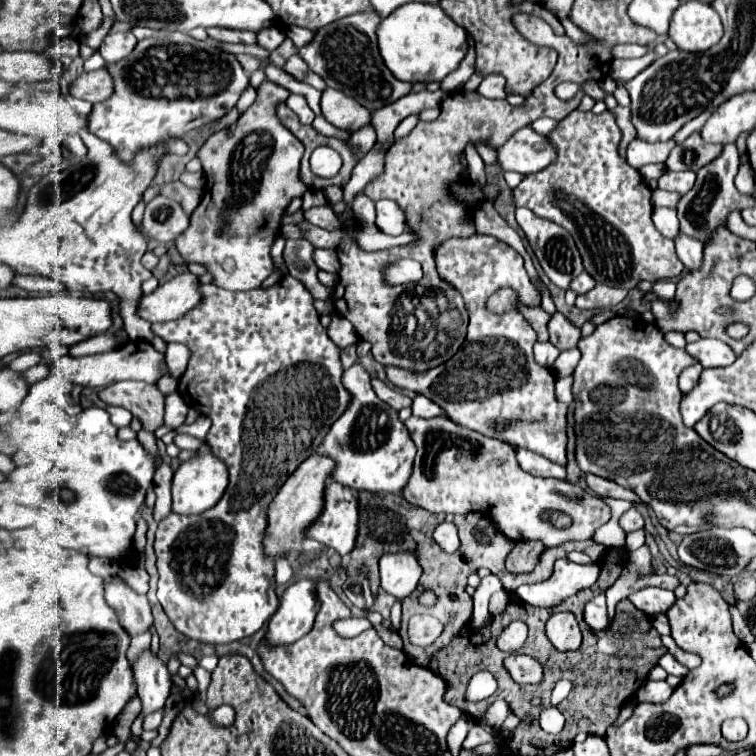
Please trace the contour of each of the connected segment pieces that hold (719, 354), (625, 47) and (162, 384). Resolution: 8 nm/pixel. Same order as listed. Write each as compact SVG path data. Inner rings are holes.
M697 340L693 344L687 344L685 350L703 366L703 368L721 368L721 366L729 366L735 362L735 352L721 340Z
M619 44L619 46L613 46L611 52L615 58L639 58L647 52L647 48L637 44Z
M165 374L159 382L157 382L157 388L165 394L165 396L169 396L169 394L173 394L173 392L177 392L177 380L173 378L173 376L169 376L169 374Z

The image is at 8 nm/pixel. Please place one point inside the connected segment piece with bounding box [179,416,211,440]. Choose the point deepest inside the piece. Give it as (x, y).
(200, 427)

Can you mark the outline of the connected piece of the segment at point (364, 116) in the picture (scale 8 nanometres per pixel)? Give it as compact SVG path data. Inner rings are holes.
M325 88L321 96L321 110L329 124L333 124L339 130L357 132L363 126L371 124L371 110L359 104L355 98L335 90Z

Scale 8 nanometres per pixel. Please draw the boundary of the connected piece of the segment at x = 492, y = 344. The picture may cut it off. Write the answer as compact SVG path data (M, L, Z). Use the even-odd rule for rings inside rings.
M475 234L439 244L435 250L435 264L439 276L463 296L469 312L467 338L459 352L437 368L411 372L397 366L385 366L387 380L401 390L431 398L443 406L447 416L459 426L527 448L551 462L565 464L567 406L555 400L555 380L551 370L533 360L535 332L517 308L505 314L495 314L487 308L489 296L501 288L515 290L519 304L541 304L541 294L529 282L521 254L493 236Z

